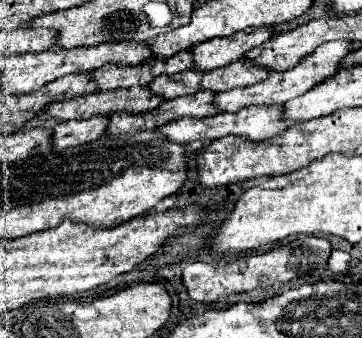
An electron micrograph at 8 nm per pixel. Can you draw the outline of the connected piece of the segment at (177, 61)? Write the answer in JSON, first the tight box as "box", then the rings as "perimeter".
{"box":[165,52,191,74],"perimeter":[[[177,52],[175,56],[167,58],[165,64],[169,64],[169,74],[177,74],[177,72],[189,70],[191,68],[191,64],[189,64],[189,52]]]}

